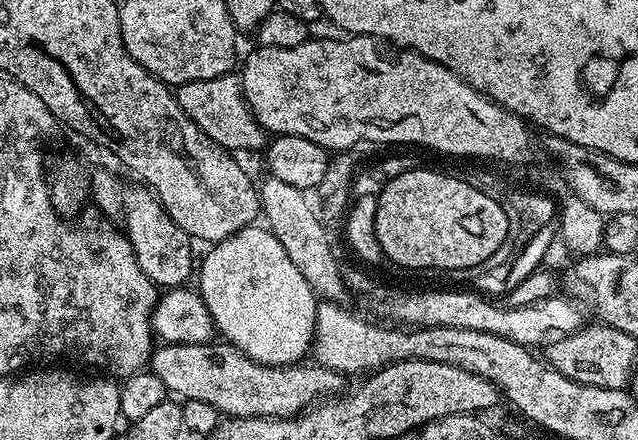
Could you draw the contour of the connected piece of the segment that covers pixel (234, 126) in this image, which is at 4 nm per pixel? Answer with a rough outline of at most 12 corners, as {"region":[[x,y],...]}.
{"region":[[236,73],[176,87],[179,108],[225,150],[264,151]]}

